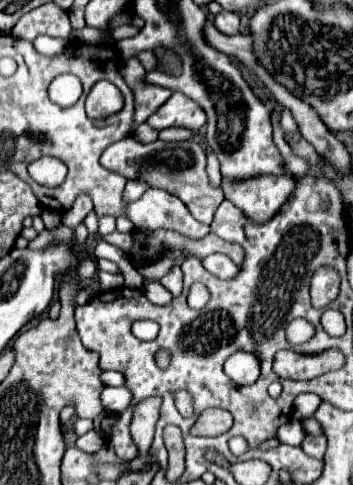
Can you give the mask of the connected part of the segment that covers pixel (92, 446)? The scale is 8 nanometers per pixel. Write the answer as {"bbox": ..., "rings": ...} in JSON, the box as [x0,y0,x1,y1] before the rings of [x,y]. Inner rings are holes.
{"bbox":[74,430,104,454],"rings":[[[90,430],[88,434],[80,436],[74,446],[86,454],[96,454],[102,448],[102,444],[104,444],[104,440],[98,438],[98,434],[94,434],[94,430]]]}

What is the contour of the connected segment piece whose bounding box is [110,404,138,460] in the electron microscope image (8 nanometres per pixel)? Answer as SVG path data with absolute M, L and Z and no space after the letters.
M134 404L124 410L120 414L120 420L118 420L118 426L114 426L112 430L112 438L110 438L110 444L114 446L116 454L120 458L134 458L138 454L138 448L134 448L134 440L130 436L130 422L132 422L132 410L134 410Z

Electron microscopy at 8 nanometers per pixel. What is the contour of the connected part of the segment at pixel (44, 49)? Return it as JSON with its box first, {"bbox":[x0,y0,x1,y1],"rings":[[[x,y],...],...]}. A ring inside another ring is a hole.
{"bbox":[34,36,66,56],"rings":[[[38,36],[34,40],[34,48],[40,52],[40,54],[46,54],[46,56],[56,56],[64,50],[66,46],[66,40],[60,40],[60,38],[52,38],[52,36]]]}

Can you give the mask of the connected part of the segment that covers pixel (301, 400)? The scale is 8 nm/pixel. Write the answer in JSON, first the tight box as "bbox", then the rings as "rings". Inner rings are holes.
{"bbox":[292,392,322,420],"rings":[[[302,392],[302,394],[298,394],[296,400],[294,400],[292,416],[294,416],[296,420],[304,420],[304,418],[308,418],[308,416],[314,414],[314,410],[320,406],[320,402],[322,402],[322,400],[318,398],[318,394]]]}

